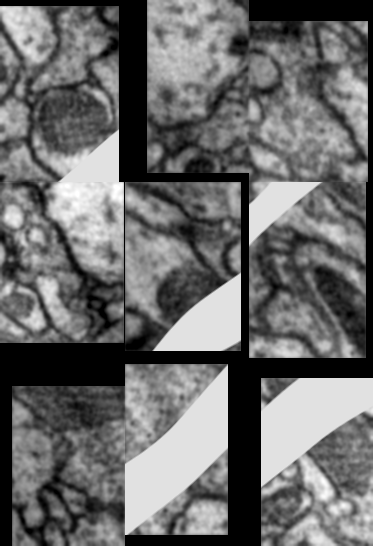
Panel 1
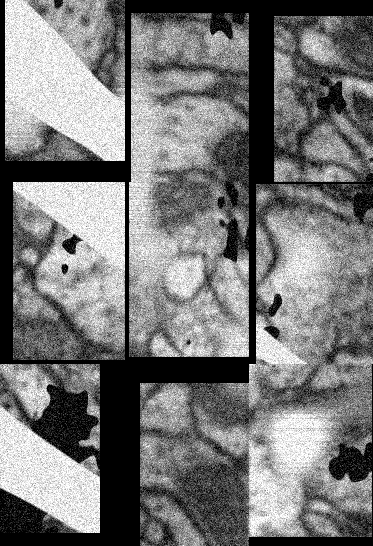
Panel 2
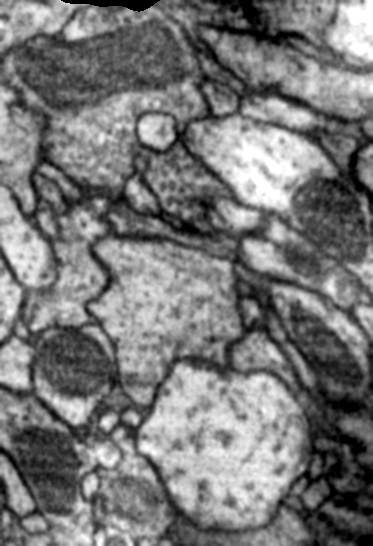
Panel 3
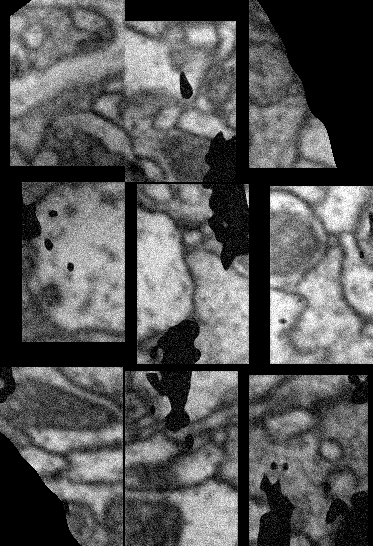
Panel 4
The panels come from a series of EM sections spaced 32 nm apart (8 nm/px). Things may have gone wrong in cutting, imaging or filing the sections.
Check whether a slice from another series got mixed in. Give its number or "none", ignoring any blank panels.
none

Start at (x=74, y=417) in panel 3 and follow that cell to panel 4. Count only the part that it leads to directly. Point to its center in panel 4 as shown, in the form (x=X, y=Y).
(x=278, y=239)

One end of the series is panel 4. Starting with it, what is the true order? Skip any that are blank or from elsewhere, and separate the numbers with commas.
4, 1, 3, 2

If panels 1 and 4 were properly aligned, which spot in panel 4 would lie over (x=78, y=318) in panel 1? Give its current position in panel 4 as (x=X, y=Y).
(x=71, y=132)

